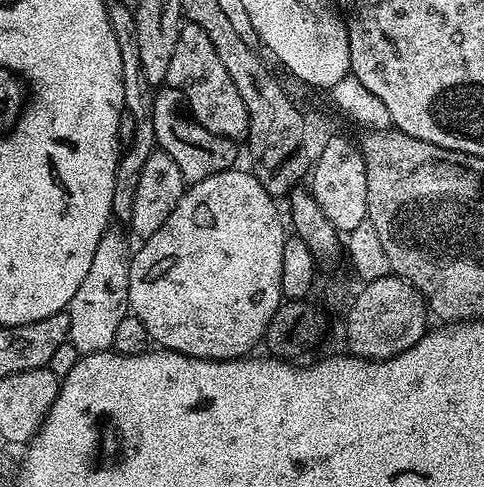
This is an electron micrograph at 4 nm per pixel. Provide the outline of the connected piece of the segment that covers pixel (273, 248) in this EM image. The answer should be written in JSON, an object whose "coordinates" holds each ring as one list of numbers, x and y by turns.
{"coordinates":[[246,168,226,169,217,175,209,175,209,179,194,182,184,192,177,207,173,207,173,215,169,215,169,219,165,219,161,231,146,238,140,244,143,246,134,250,129,271,128,303,130,312,137,319,141,319,141,323,145,323,145,331,149,331,152,342,158,348,171,349,174,353,206,361,235,361,239,357,248,356,254,350,251,348,258,341,260,344,266,338,269,319,273,319,273,315,284,300,281,291,281,251,283,250,285,232,283,233,283,221,279,218,279,209,275,205,278,205,276,198,270,197,265,191,265,187,261,187,261,183]]}

